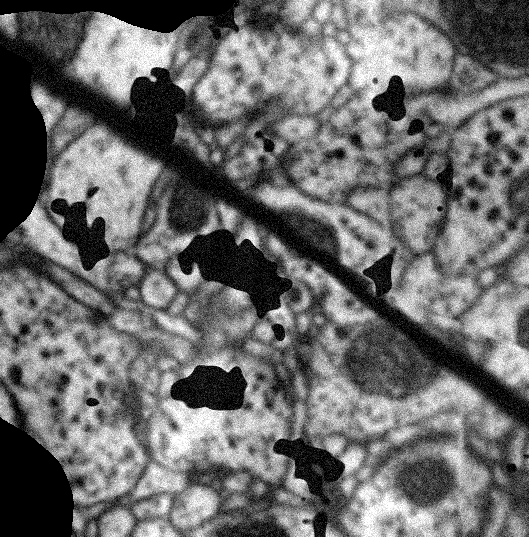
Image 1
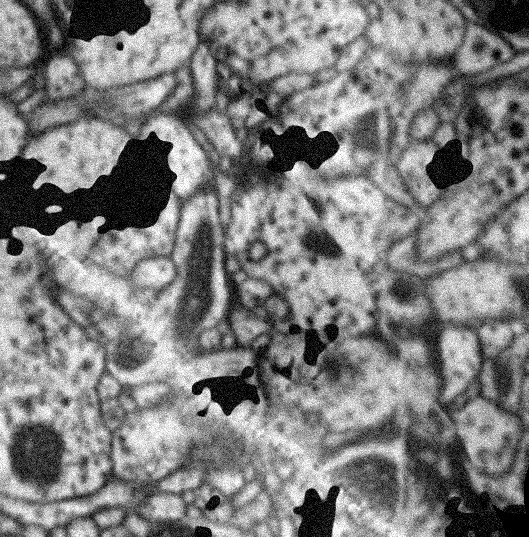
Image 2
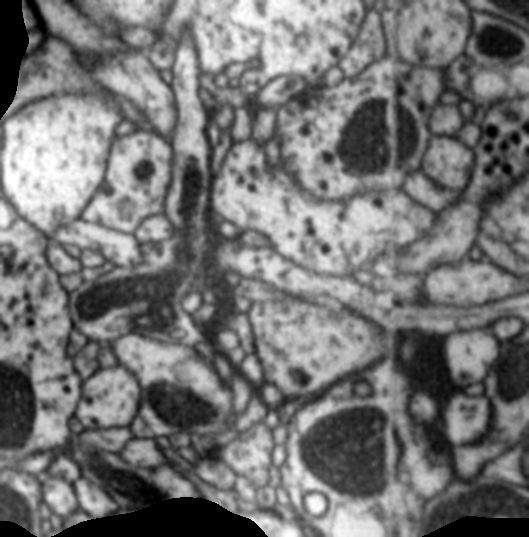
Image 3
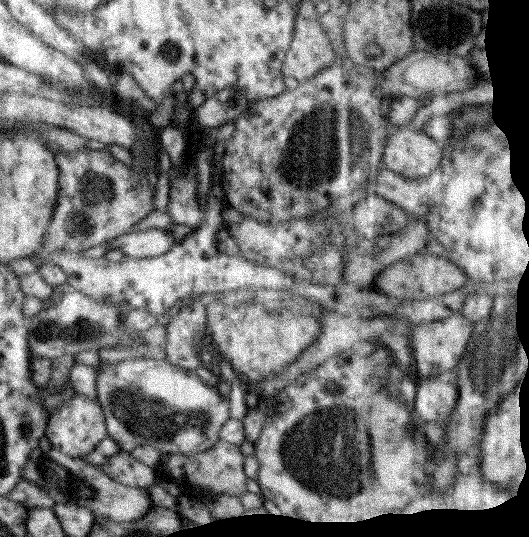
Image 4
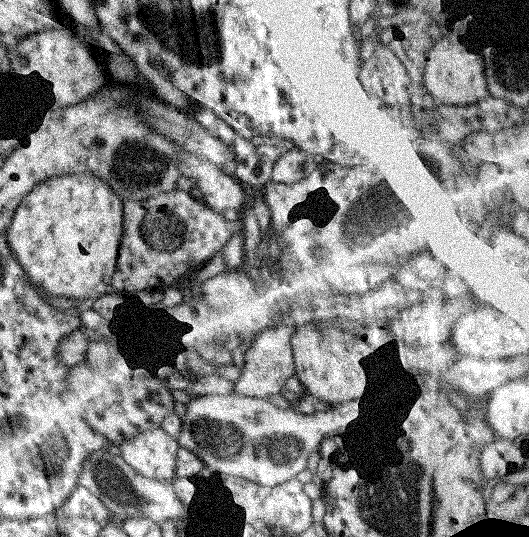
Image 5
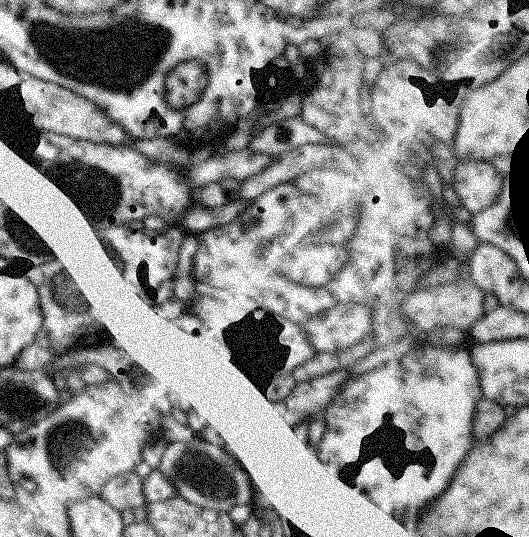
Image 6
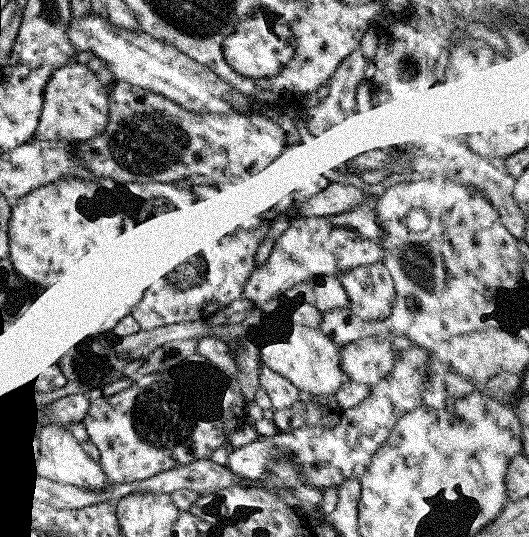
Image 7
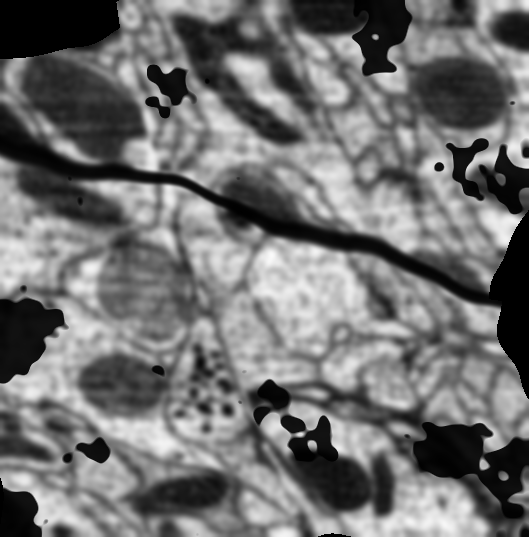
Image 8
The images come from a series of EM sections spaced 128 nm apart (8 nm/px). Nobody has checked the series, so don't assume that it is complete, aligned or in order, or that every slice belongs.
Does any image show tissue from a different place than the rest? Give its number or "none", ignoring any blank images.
8

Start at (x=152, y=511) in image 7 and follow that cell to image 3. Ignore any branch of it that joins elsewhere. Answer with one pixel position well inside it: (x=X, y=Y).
(x=110, y=398)

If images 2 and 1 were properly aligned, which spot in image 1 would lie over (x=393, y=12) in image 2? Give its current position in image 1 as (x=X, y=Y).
(x=387, y=51)

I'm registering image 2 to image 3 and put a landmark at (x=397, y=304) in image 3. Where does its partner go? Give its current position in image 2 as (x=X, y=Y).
(x=388, y=311)

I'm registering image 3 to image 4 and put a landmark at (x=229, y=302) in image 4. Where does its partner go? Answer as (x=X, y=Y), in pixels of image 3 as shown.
(x=265, y=296)

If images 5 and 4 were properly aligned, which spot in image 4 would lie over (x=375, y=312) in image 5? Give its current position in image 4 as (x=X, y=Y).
(x=289, y=272)

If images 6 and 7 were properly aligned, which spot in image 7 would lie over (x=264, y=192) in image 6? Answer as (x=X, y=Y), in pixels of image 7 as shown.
(x=349, y=188)

